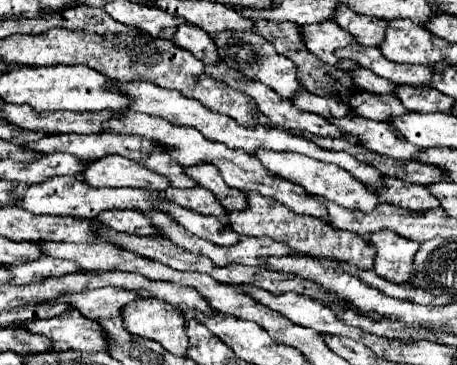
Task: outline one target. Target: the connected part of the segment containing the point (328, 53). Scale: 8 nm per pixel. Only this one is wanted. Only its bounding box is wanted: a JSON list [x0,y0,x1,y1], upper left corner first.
[299,20,359,72]

